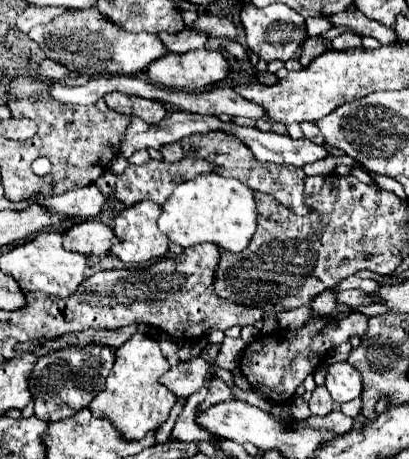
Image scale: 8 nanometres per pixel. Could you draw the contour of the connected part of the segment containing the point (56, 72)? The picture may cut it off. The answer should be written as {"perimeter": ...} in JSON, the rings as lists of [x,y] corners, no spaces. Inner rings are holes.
{"perimeter":[[[46,58],[43,60],[43,63],[39,65],[37,73],[39,73],[41,77],[49,79],[49,81],[63,81],[63,79],[65,79],[65,77],[67,77],[70,72],[60,63]]]}

